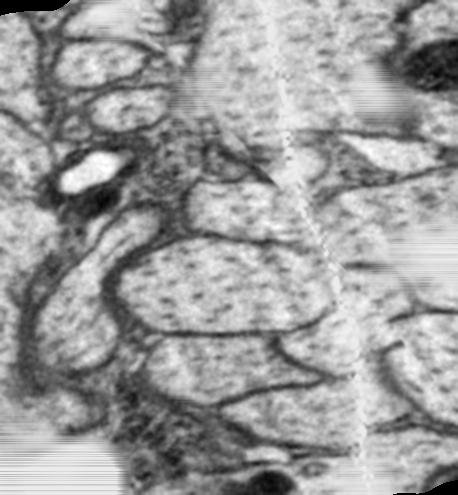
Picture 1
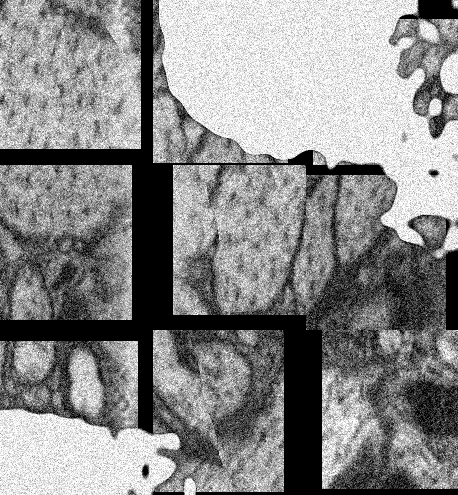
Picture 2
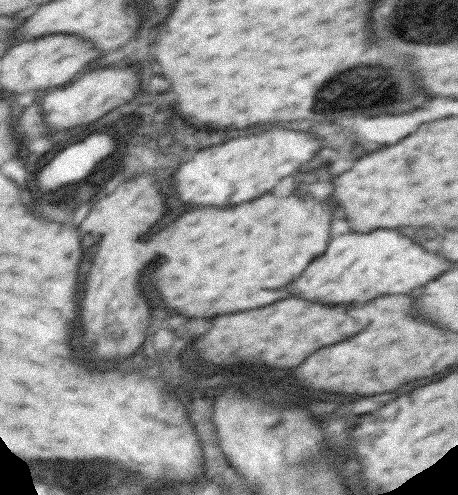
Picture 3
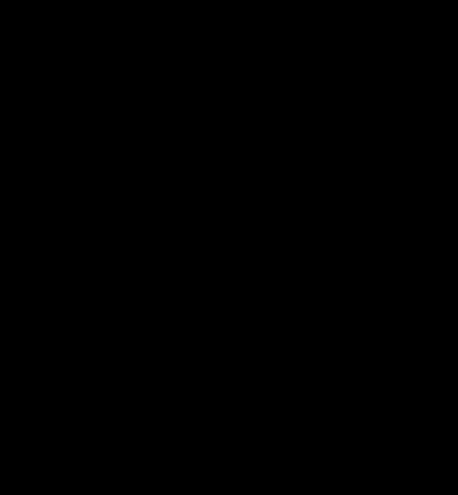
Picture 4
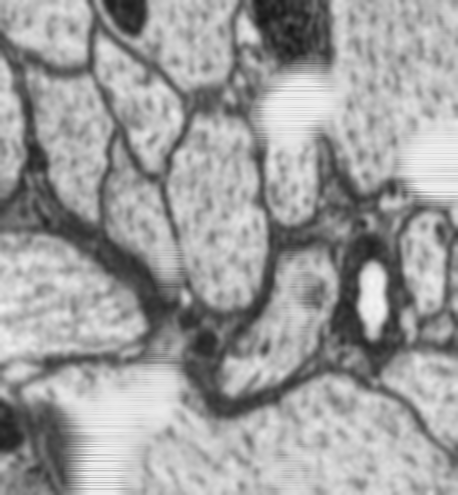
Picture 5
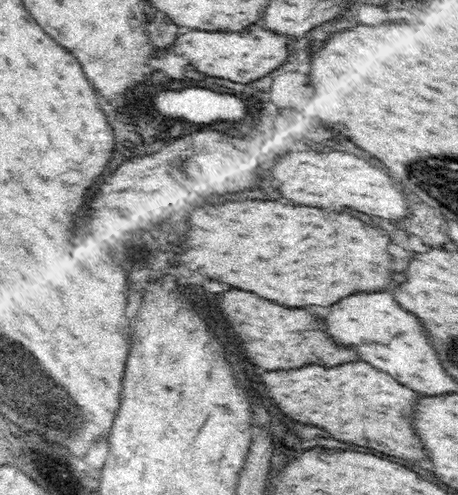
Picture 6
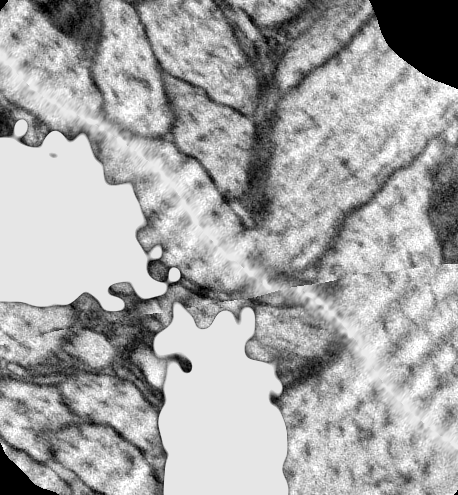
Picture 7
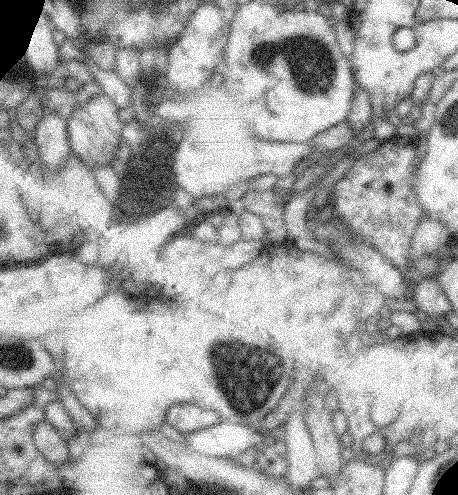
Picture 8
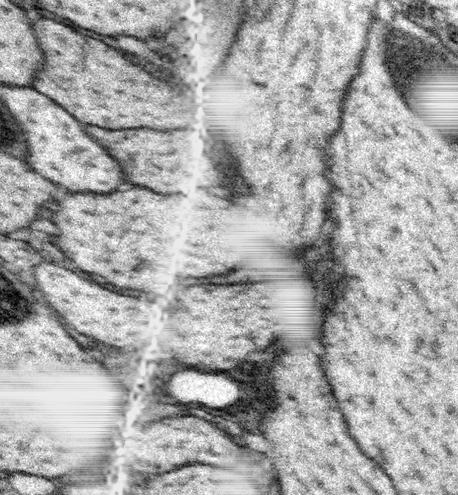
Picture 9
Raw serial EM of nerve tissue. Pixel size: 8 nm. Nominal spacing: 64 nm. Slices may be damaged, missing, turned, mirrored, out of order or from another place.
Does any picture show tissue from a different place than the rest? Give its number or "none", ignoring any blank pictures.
8

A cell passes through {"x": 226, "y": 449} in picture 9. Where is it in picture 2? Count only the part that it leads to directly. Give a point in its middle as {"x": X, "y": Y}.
{"x": 34, "y": 356}

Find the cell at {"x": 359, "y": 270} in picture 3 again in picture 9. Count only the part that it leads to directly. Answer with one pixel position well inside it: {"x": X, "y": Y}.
{"x": 58, "y": 147}

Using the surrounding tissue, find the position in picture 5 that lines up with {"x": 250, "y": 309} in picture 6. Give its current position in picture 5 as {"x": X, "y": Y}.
{"x": 161, "y": 230}

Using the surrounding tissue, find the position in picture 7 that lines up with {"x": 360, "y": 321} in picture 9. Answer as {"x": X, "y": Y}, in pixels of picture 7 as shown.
{"x": 321, "y": 388}

